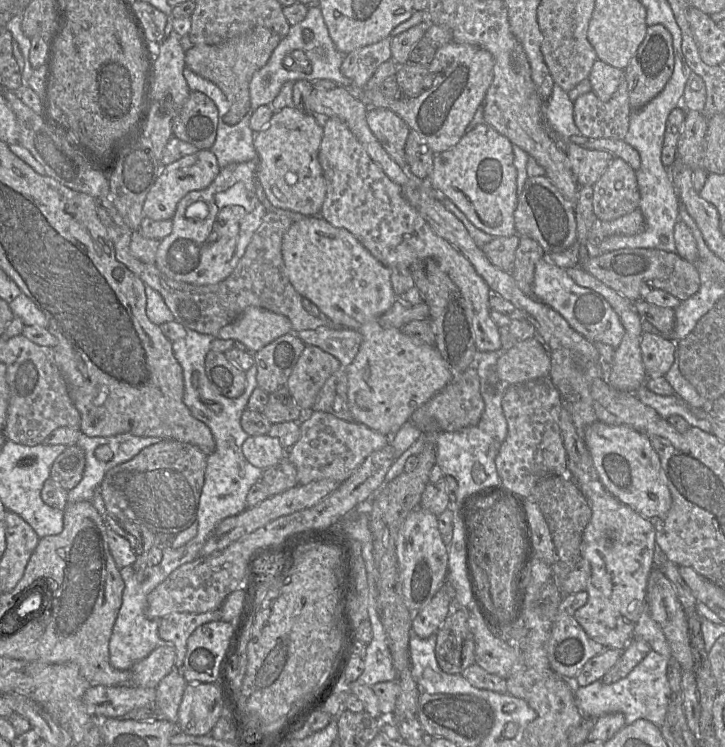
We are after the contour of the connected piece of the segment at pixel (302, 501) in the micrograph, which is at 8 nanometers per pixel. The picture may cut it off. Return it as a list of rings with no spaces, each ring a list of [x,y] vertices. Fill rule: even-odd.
[[[330,479],[313,481],[304,485],[297,484],[282,493],[269,496],[261,503],[254,507],[247,508],[238,515],[223,519],[220,523],[218,523],[206,540],[202,550],[200,551],[199,557],[208,556],[214,552],[223,550],[242,536],[254,532],[258,528],[265,526],[269,522],[281,516],[286,516],[318,504],[321,500],[334,492],[340,484],[341,483]]]

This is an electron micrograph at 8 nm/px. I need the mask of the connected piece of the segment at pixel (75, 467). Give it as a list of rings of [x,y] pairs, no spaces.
[[[77,444],[68,445],[54,461],[50,477],[69,491],[82,479],[85,464],[85,451]]]

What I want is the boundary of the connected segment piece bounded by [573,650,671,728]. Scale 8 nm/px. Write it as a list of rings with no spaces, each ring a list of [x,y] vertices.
[[[651,650],[625,678],[613,684],[607,685],[597,680],[587,686],[574,686],[575,703],[583,717],[597,719],[610,713],[622,713],[626,725],[644,719],[661,728],[668,712],[671,695],[667,678],[668,663],[669,658]]]

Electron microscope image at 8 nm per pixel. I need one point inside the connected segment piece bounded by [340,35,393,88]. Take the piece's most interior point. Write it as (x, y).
(359, 65)

